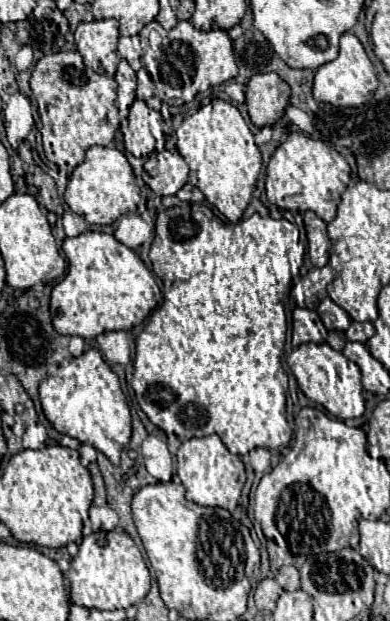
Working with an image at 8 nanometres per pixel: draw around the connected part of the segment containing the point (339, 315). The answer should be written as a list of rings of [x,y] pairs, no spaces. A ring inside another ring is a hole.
[[[324,298],[318,306],[318,314],[322,316],[322,322],[326,324],[328,330],[338,330],[344,332],[350,326],[350,316],[346,314],[346,310],[342,310],[340,306],[336,306],[330,298]]]

